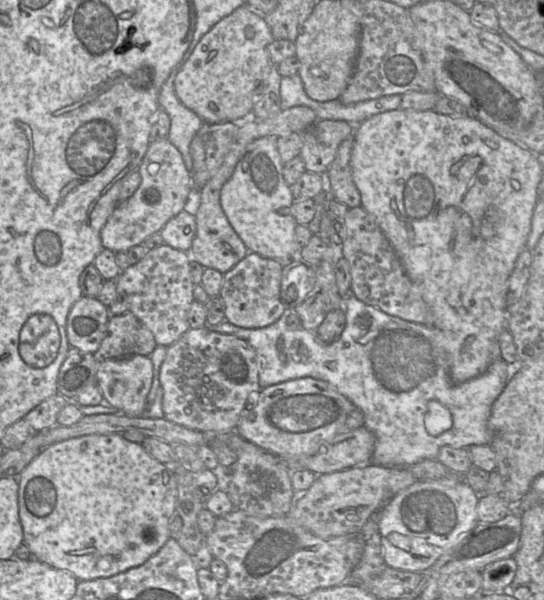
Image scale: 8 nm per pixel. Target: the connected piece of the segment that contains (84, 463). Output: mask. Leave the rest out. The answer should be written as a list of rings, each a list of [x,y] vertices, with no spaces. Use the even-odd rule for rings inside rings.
[[[121,433],[90,434],[74,437],[48,446],[40,452],[18,476],[19,519],[23,529],[23,543],[34,559],[57,569],[65,570],[80,580],[94,580],[123,573],[145,563],[170,539],[169,522],[176,513],[178,490],[175,474],[165,464],[151,457],[144,447],[126,440]]]

